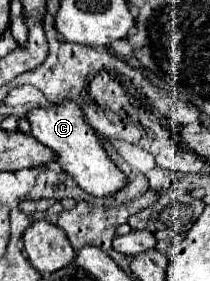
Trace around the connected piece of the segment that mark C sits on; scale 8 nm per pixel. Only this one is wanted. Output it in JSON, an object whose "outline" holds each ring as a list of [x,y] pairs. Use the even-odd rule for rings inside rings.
{"outline":[[[61,102],[49,108],[33,108],[25,118],[31,124],[31,136],[35,136],[59,156],[63,172],[71,174],[85,192],[93,196],[107,196],[125,186],[125,174],[119,172],[117,166],[107,158],[103,146],[97,140],[97,132],[89,126],[81,106],[73,106],[73,102]]]}

